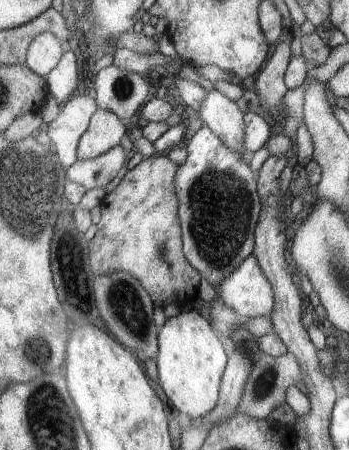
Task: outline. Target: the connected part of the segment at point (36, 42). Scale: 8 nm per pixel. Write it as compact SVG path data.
M52 33L36 35L26 51L25 65L38 77L45 77L56 66L62 56L61 41Z

